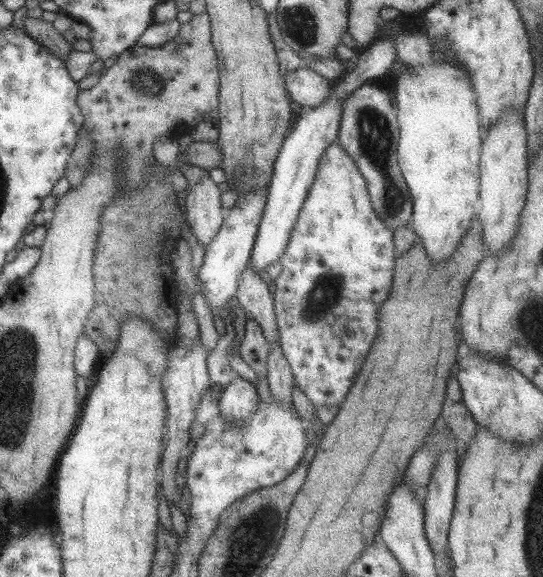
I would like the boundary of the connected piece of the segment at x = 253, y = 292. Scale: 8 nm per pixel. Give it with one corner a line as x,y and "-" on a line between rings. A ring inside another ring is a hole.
250,261
244,269
244,273
240,275
234,296
244,313
259,325
265,341
267,343
276,341
278,329
274,312
274,299
267,290
267,283
259,275
256,275

